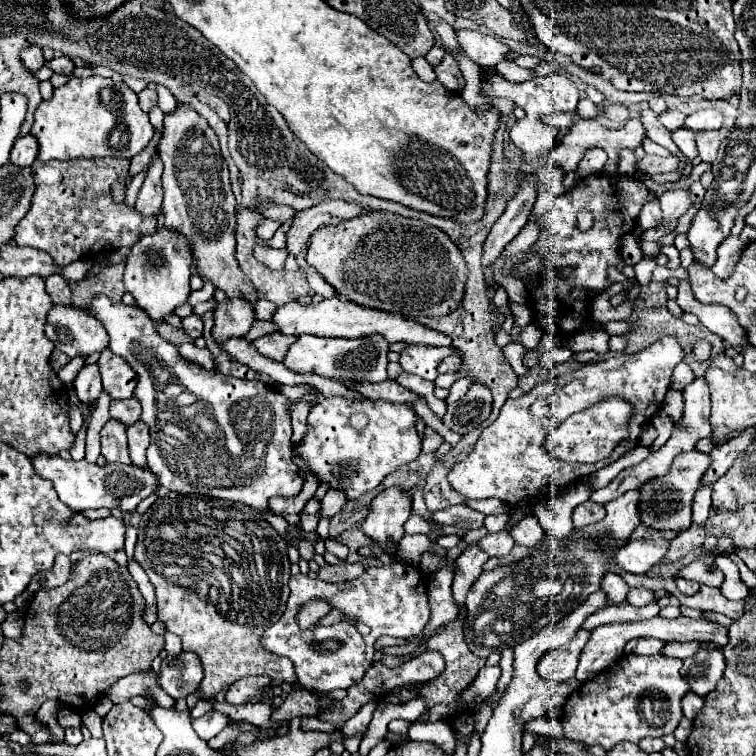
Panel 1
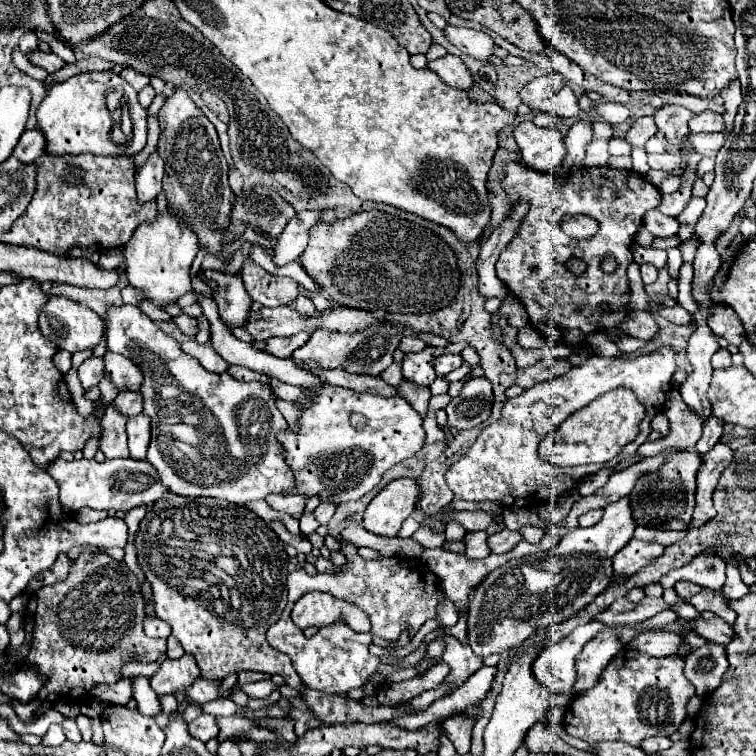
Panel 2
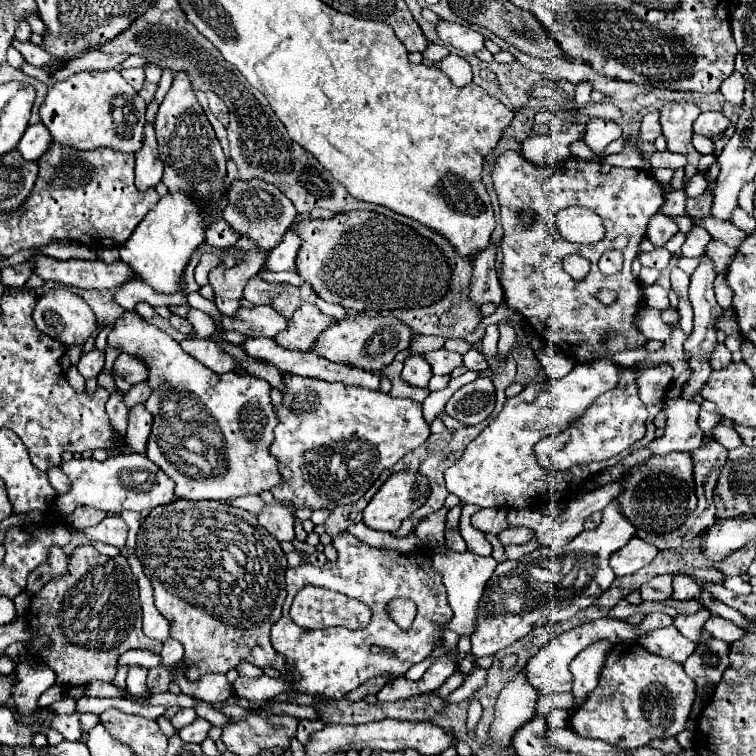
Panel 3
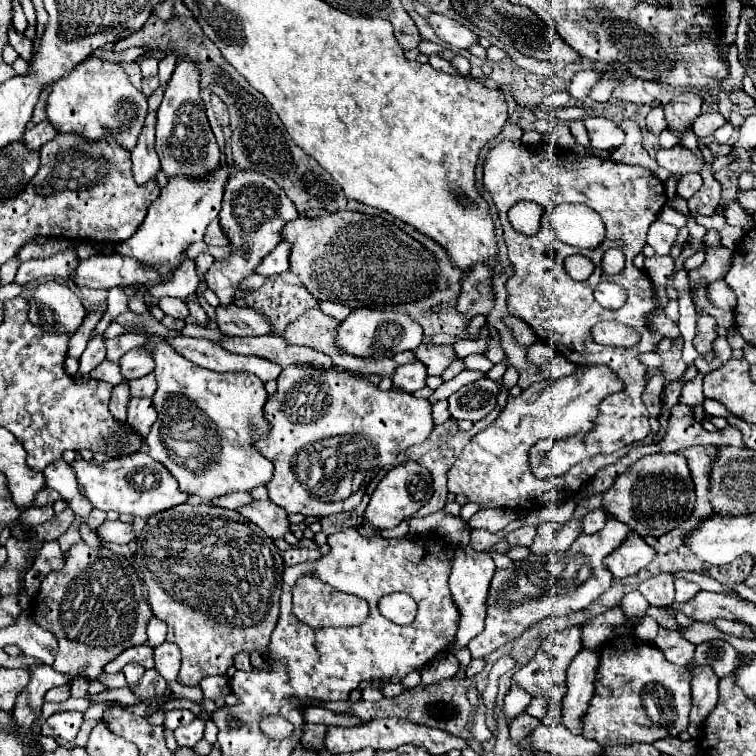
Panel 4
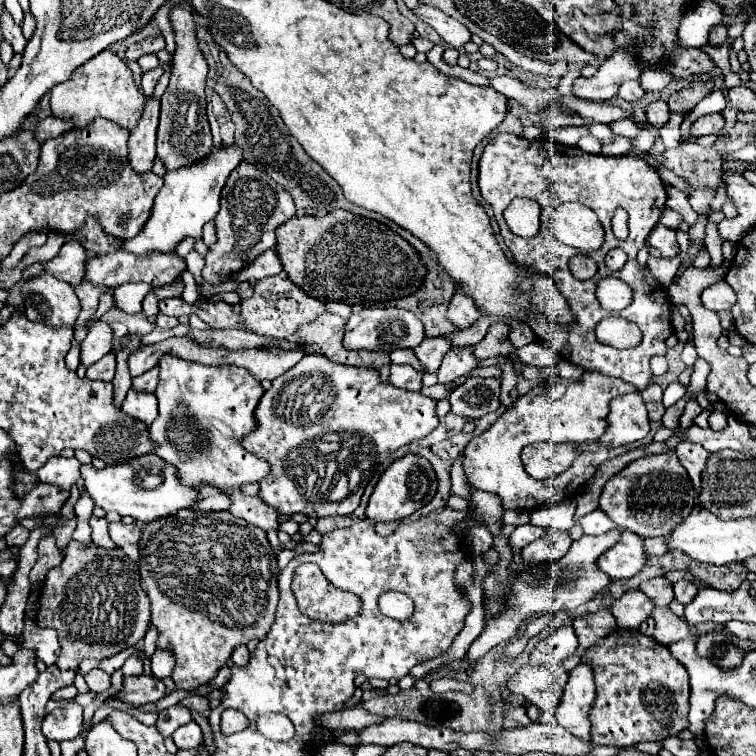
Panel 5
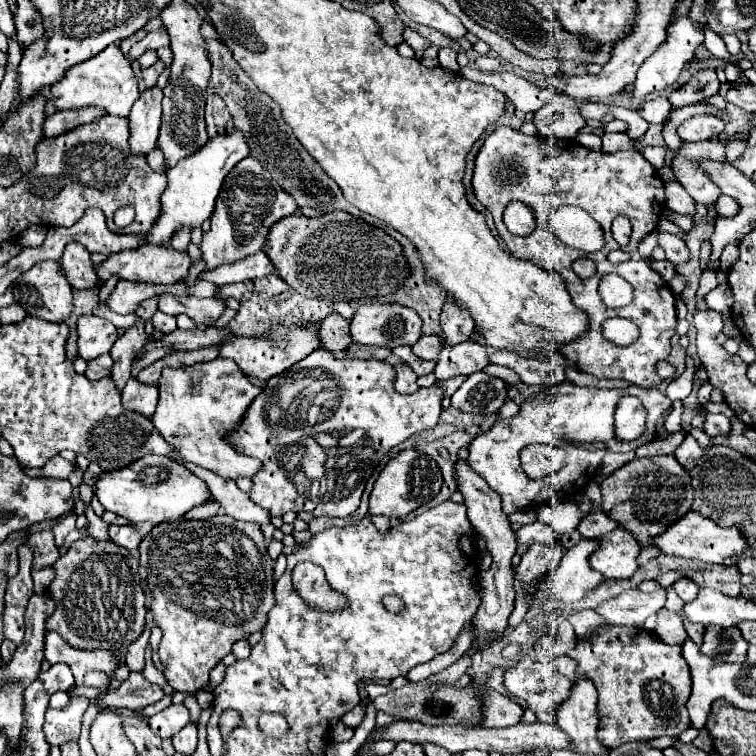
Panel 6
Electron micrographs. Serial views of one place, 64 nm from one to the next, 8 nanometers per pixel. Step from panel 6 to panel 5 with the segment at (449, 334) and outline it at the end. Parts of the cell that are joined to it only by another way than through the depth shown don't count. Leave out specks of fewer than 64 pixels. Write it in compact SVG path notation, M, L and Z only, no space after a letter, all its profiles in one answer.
M456 288L456 294L450 300L448 308L450 308L448 310L448 318L452 322L456 322L458 328L466 328L466 326L470 326L472 322L476 322L482 316L482 310L478 308L478 304L474 304L474 298L468 296L460 288Z

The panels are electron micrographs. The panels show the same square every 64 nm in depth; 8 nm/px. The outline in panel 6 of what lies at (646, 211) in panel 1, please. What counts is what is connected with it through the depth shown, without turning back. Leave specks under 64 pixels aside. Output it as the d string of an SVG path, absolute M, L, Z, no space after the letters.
M658 230L658 232L656 232L656 238L658 238L658 246L664 248L668 262L672 262L672 264L678 266L678 264L684 264L684 262L690 258L686 244L684 244L680 238L676 238L674 234L670 234L670 232L660 232L660 230Z

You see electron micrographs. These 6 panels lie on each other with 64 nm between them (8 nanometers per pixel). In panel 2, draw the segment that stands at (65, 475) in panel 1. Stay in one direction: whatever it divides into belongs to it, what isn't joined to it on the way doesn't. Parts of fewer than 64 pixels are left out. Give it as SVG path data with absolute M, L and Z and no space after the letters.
M62 458L54 460L44 468L60 488L60 504L64 512L78 512L80 508L88 506L94 510L116 510L116 512L128 512L134 506L140 504L152 504L162 498L166 488L160 484L156 470L144 460L106 460L106 462L96 462L96 460L72 460L66 462Z

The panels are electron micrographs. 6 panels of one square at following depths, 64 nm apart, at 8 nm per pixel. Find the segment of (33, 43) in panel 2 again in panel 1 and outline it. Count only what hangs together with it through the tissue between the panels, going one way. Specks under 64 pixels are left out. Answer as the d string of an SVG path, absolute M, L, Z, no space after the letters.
M24 48L24 52L20 56L22 56L22 62L26 64L26 68L32 72L36 72L44 66L44 56L42 56L40 48Z

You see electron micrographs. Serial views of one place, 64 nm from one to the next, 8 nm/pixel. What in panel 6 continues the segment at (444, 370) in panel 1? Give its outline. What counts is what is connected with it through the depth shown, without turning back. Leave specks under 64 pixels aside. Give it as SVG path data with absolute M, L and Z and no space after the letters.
M422 336L416 346L412 346L412 352L422 360L434 360L438 362L440 352L444 350L444 338L442 336Z

